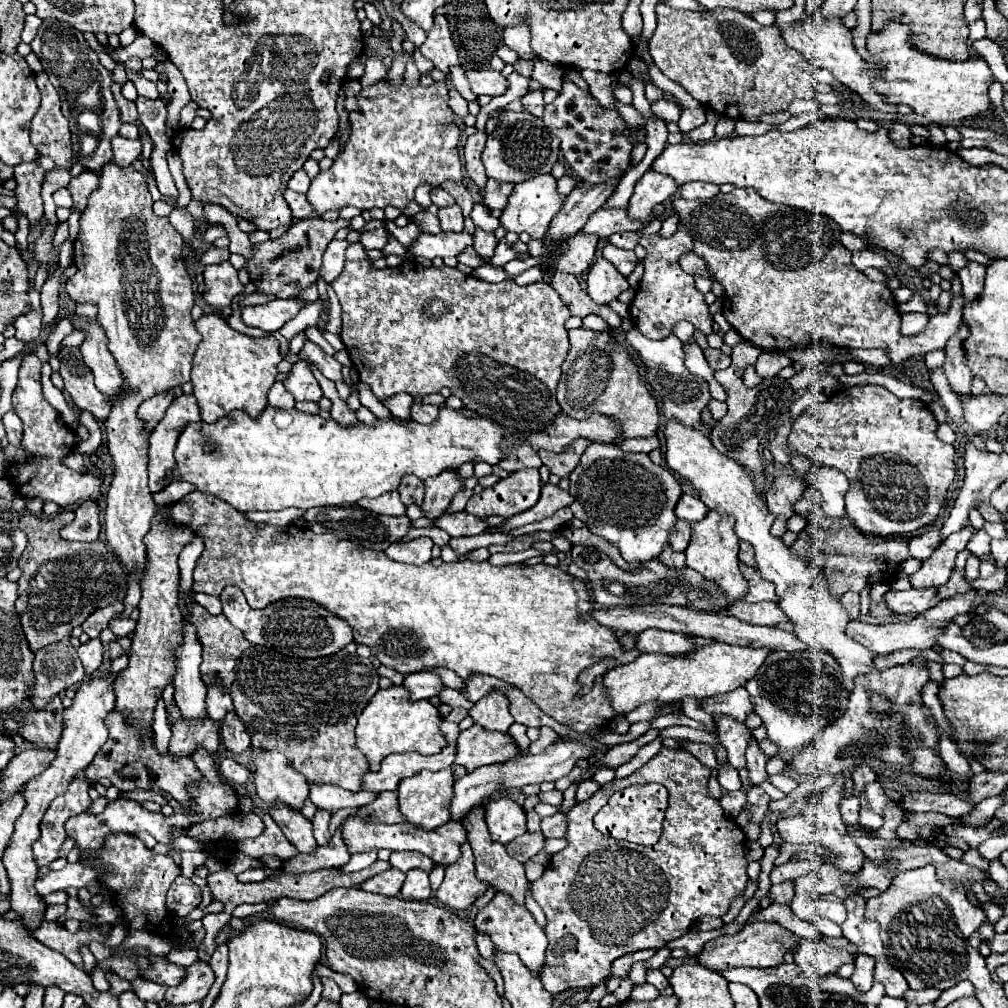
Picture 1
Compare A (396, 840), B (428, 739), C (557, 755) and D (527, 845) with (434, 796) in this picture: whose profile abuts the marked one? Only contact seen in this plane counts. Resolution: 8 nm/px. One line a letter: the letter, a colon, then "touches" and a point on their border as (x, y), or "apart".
A: touches (425, 828)
B: apart
C: touches (450, 801)
D: apart

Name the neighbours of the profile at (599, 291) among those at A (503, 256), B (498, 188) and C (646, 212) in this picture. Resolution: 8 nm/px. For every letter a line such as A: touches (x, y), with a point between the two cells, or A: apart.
A: apart
B: apart
C: apart

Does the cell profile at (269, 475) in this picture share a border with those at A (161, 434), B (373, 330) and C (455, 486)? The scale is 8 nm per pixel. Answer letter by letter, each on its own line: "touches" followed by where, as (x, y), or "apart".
A: touches (176, 443)
B: touches (514, 429)
C: touches (440, 473)

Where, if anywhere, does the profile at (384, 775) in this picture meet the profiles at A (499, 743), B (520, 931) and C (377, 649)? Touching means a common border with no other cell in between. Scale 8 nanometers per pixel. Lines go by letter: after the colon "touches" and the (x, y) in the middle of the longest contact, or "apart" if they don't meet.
A: touches (456, 748)
B: apart
C: apart

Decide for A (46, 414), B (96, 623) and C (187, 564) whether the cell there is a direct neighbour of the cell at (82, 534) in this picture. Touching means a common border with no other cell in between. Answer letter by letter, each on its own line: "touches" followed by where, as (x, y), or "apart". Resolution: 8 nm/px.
A: touches (85, 499)
B: apart
C: apart

